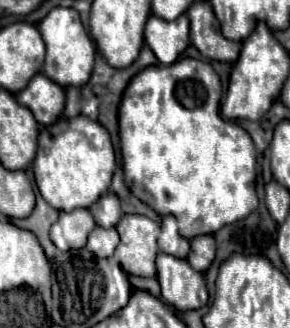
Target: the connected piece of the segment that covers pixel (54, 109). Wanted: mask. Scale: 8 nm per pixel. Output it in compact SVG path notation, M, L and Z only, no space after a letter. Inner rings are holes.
M42 73L34 75L28 87L16 95L18 103L26 105L34 113L36 121L44 127L52 125L54 121L58 121L58 117L62 117L64 97L64 89Z

